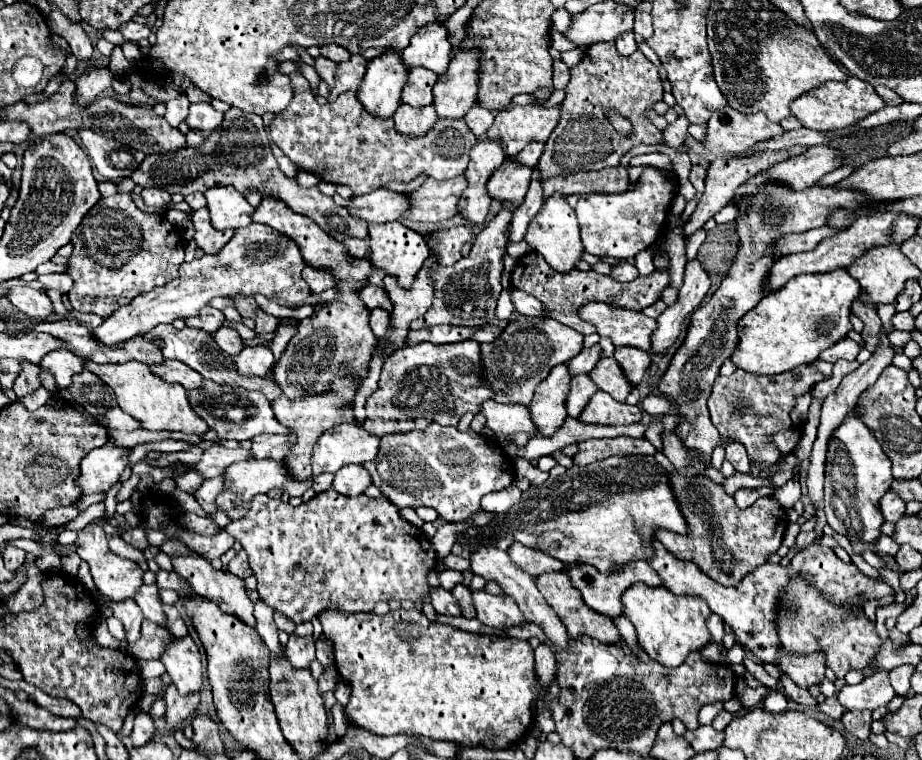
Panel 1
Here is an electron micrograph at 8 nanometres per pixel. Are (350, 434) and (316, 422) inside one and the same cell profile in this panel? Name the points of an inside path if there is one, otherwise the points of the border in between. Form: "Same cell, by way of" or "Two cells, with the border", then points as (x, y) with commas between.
Two cells, with the border (312, 477), (311, 456), (319, 438), (337, 424), (357, 425)

